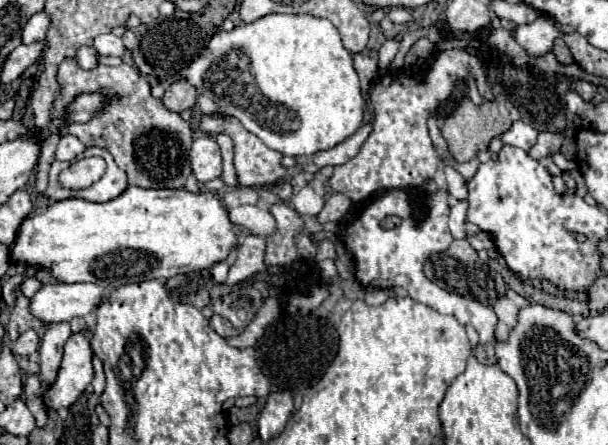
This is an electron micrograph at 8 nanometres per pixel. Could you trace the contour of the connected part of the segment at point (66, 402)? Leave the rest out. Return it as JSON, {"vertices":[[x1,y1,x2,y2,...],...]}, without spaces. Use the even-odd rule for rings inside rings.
{"vertices":[[79,330,67,340,57,380,53,388,49,388,43,396,45,404,53,410,59,410,61,406,69,408,91,384,95,374,95,370,91,368,91,336,91,330]]}

